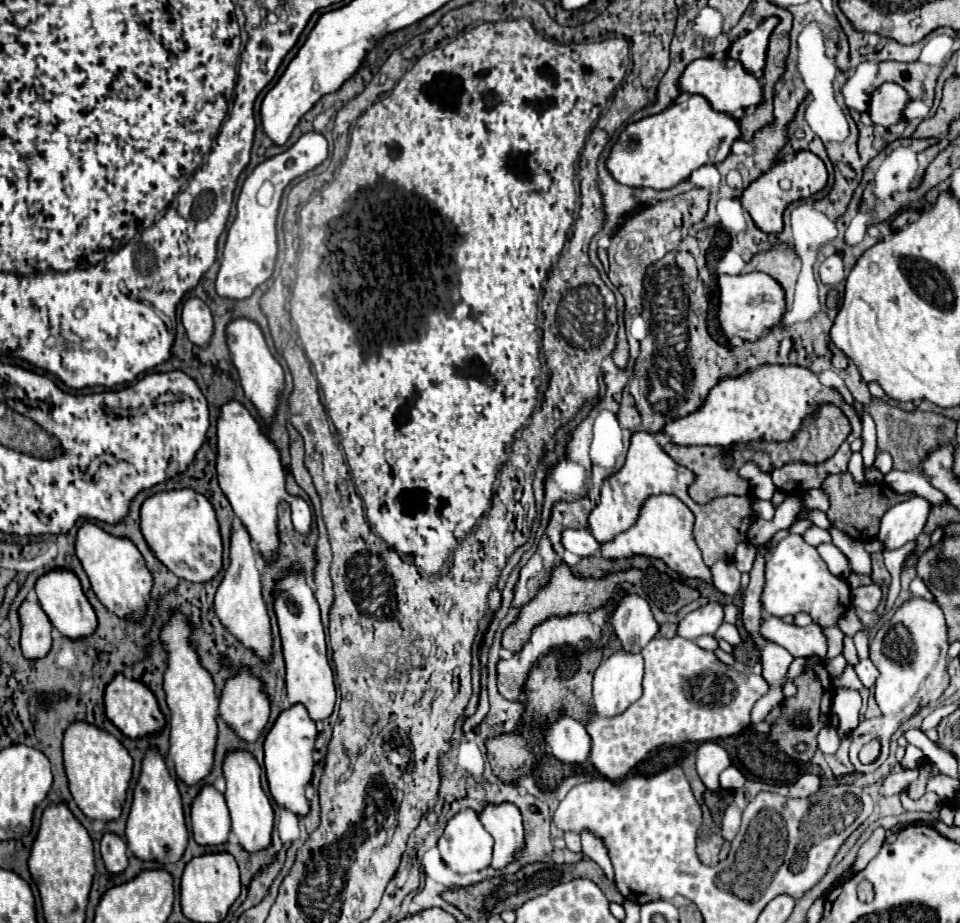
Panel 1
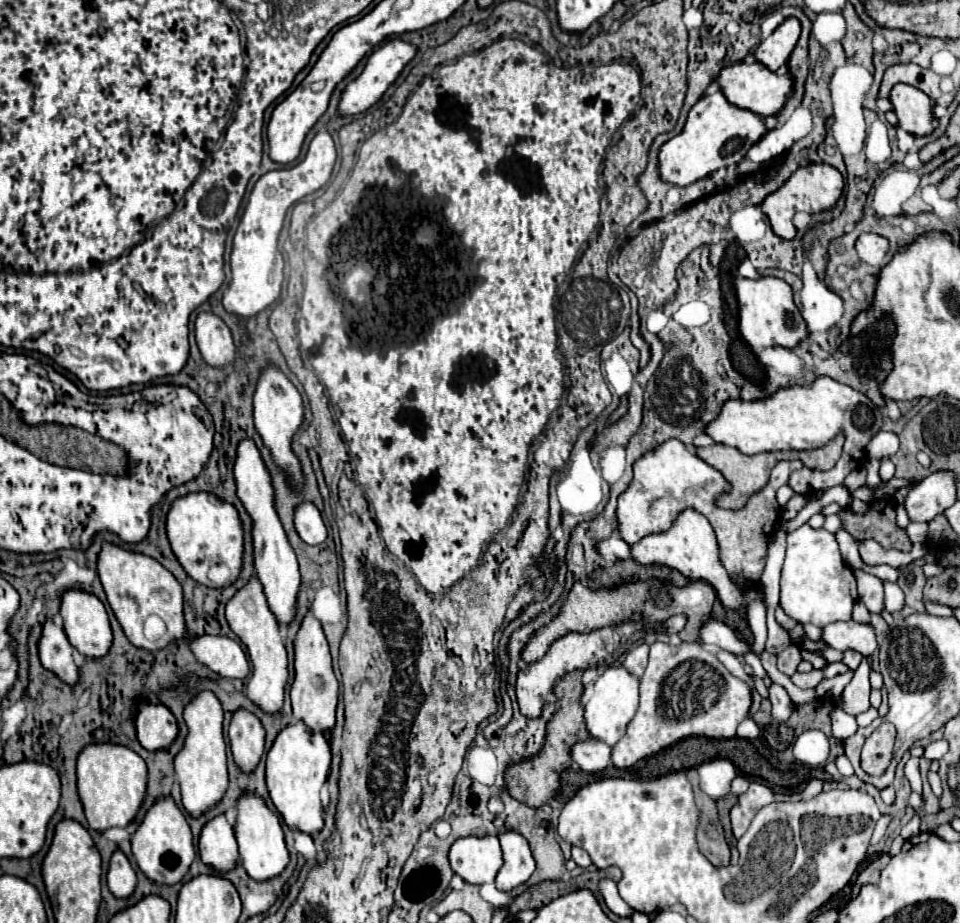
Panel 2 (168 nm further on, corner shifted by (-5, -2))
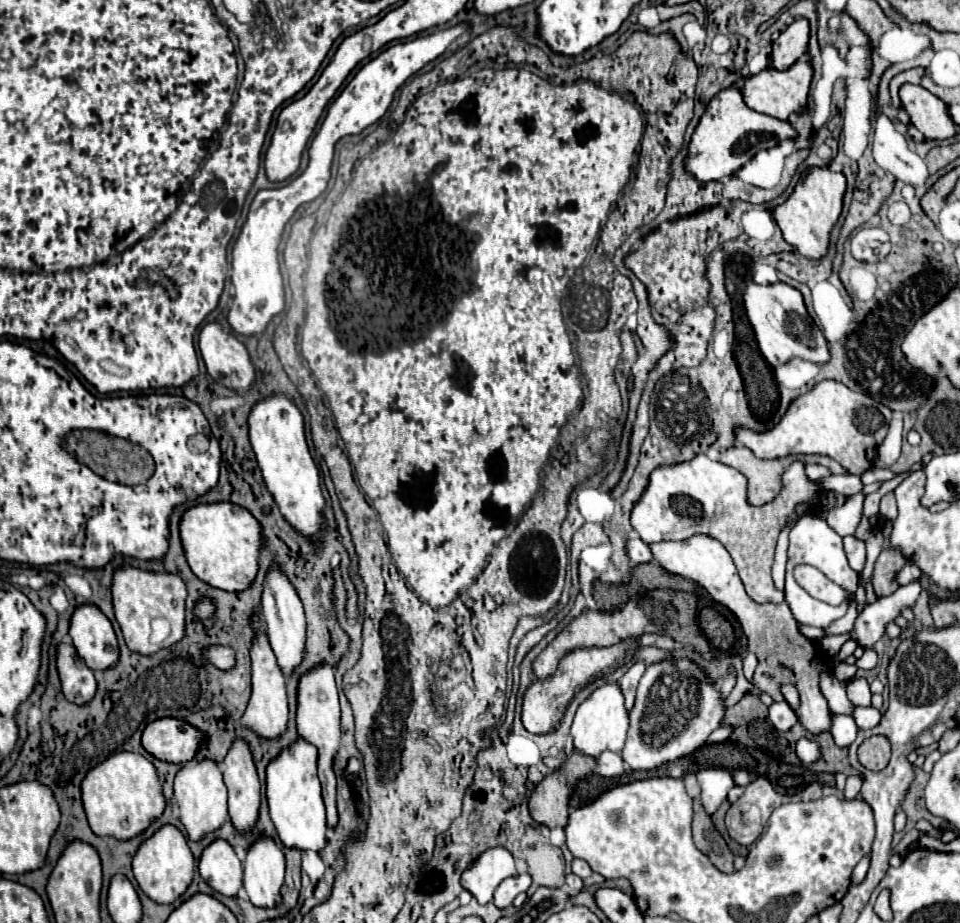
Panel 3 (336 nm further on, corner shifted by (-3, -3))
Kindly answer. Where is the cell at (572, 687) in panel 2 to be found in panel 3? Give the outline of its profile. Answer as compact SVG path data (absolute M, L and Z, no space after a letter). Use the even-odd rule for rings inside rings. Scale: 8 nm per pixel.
M571 751L567 755L567 761L561 765L559 771L547 775L535 789L535 793L529 799L529 811L531 817L547 825L549 829L553 827L567 827L567 815L569 815L569 797L575 791L575 785L579 779L591 775L597 771L597 761L579 755Z

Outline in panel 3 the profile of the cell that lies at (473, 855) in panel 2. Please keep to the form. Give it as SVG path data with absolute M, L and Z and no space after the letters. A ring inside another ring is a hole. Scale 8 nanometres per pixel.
M503 847L487 849L483 855L479 855L471 869L463 871L461 885L467 889L481 905L487 905L493 899L493 891L497 885L507 879L519 875L515 867L513 855Z

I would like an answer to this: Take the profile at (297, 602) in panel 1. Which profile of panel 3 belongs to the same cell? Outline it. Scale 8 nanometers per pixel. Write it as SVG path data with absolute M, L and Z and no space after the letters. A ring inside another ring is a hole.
M327 663L315 667L313 671L309 671L307 675L301 677L297 703L299 703L297 705L297 731L299 731L301 739L305 739L307 743L317 747L317 753L319 753L317 767L319 767L319 779L321 779L321 787L323 787L323 801L327 807L327 823L329 823L329 827L335 827L337 825L337 807L335 807L333 759L335 759L335 753L339 749L339 739L341 739L341 731L339 731L341 713L339 713L339 699L337 699L333 669Z

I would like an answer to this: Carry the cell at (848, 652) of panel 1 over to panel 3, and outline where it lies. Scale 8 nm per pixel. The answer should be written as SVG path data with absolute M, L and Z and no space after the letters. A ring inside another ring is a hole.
M851 679L847 683L847 697L851 699L851 703L855 707L869 707L871 705L871 691L869 691L869 683L865 679Z

